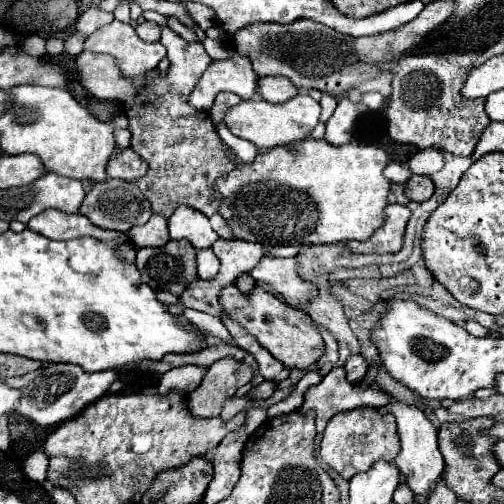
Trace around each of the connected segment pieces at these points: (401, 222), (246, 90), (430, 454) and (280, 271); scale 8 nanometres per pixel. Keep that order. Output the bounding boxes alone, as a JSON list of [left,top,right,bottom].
[[346,204,412,254],[190,52,258,110],[376,400,444,496],[250,254,316,306]]

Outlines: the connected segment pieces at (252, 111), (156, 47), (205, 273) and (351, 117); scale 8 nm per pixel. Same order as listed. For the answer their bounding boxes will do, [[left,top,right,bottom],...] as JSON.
[[224,94,320,150],[84,20,166,86],[198,248,220,280],[324,96,358,146]]

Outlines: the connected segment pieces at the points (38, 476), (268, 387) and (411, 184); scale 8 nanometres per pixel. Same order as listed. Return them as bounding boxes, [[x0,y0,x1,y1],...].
[[24,452,48,482],[246,380,276,400],[404,176,434,202]]

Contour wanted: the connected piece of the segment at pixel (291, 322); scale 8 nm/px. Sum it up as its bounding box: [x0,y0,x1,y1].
[220,284,324,370]

